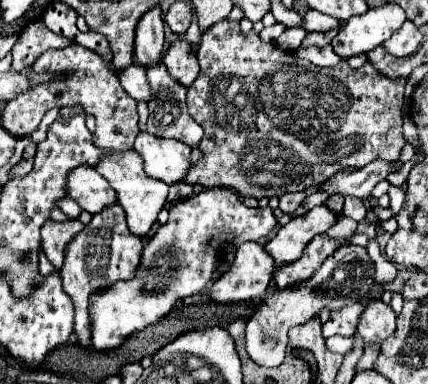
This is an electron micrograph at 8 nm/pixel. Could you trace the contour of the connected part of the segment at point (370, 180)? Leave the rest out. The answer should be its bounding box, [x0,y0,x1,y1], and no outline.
[319,160,389,200]

